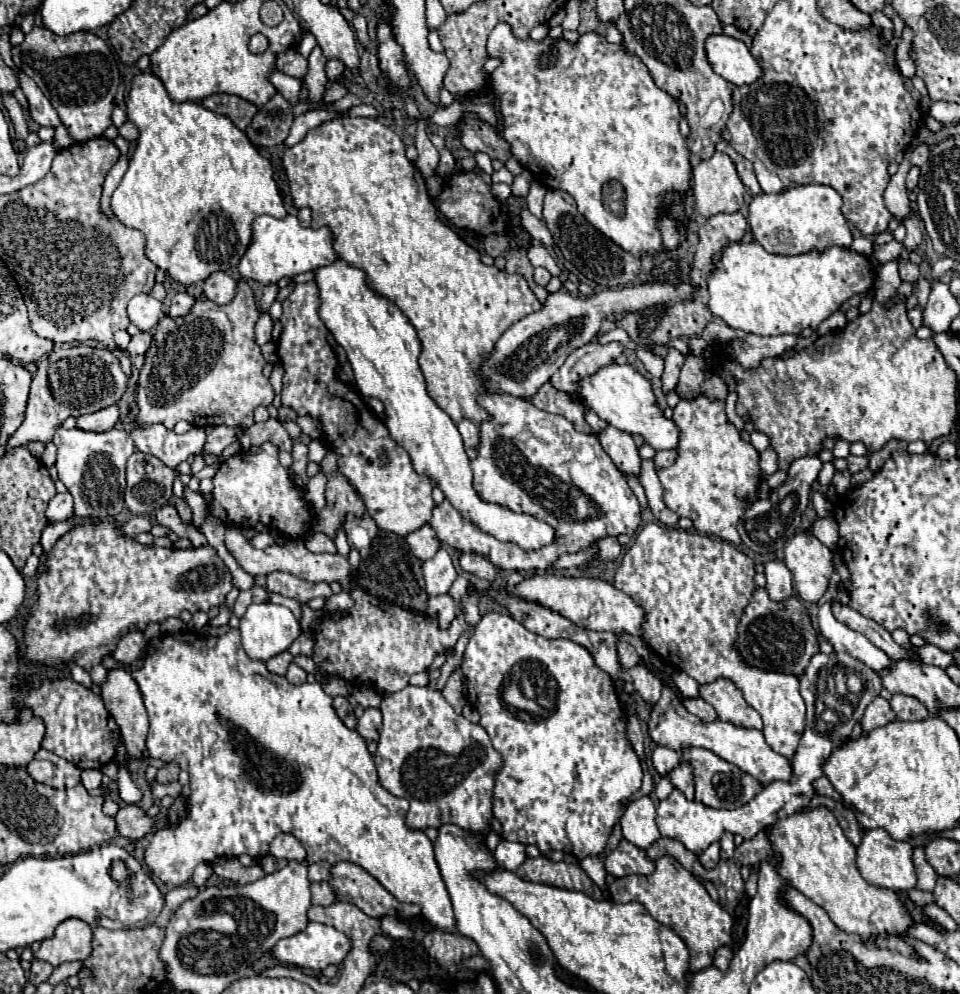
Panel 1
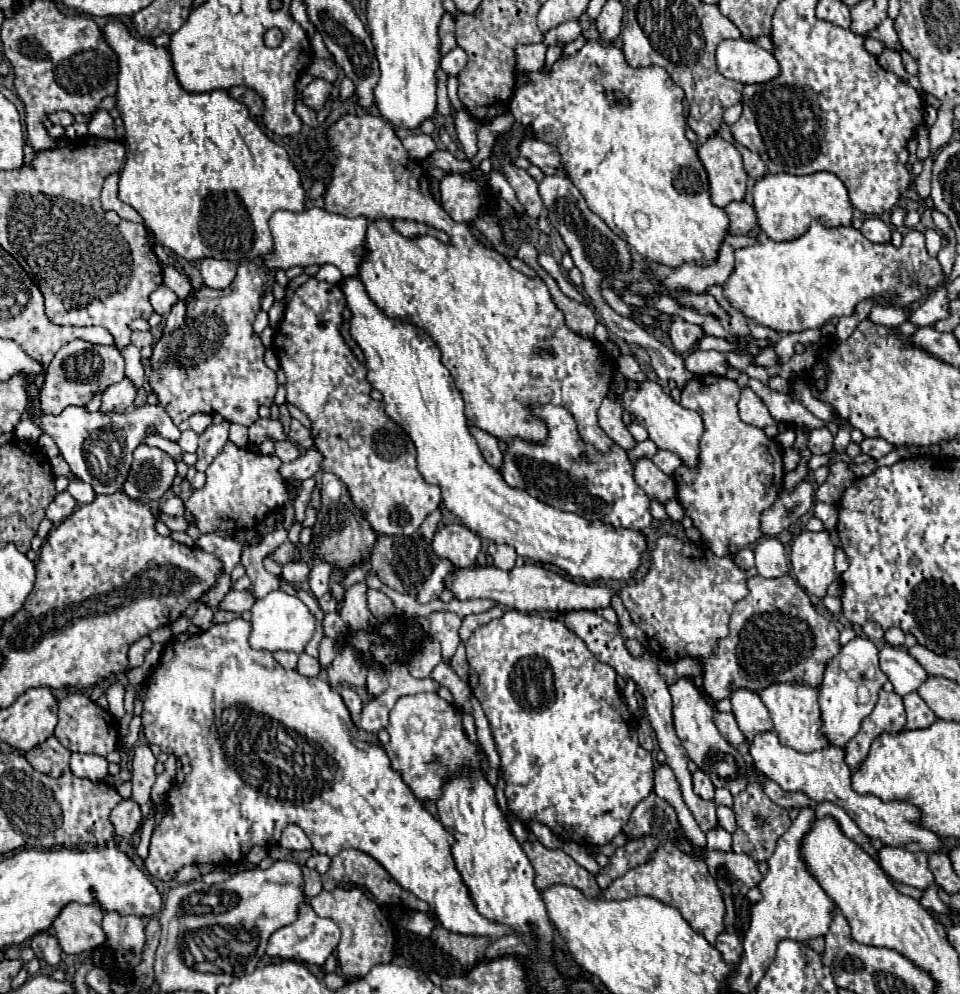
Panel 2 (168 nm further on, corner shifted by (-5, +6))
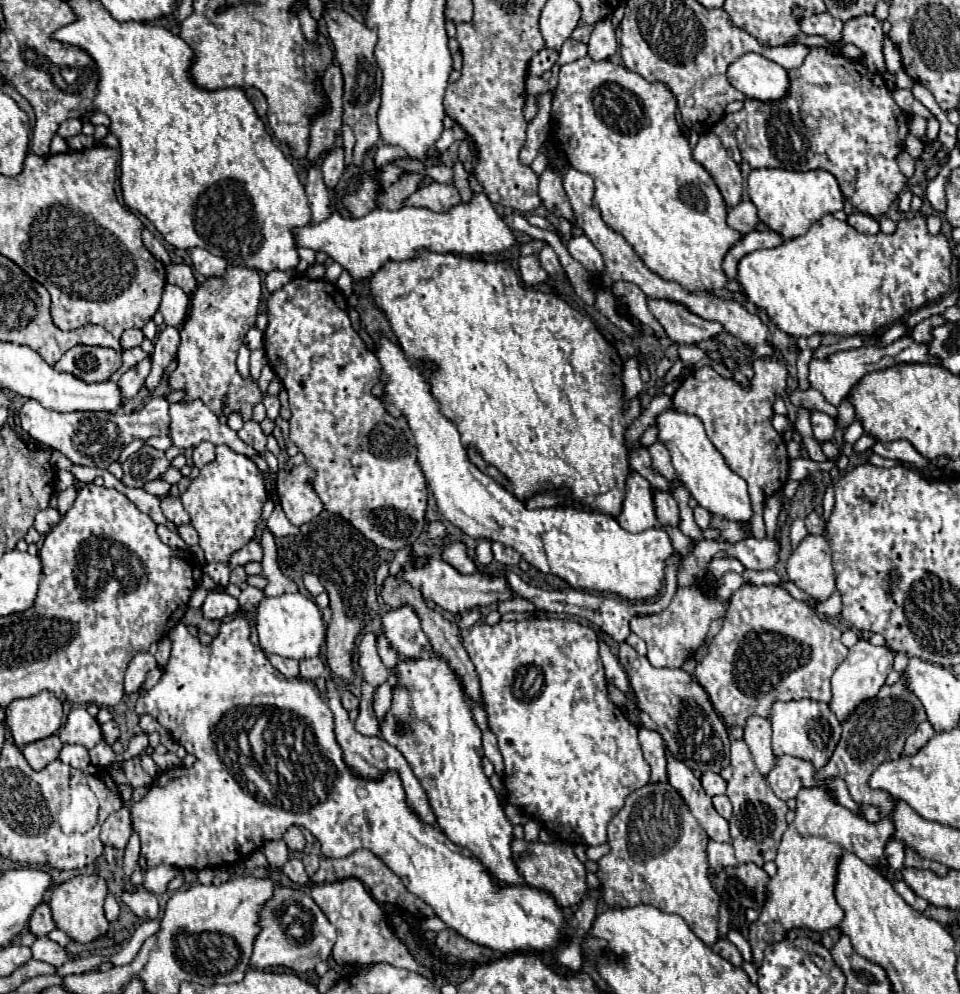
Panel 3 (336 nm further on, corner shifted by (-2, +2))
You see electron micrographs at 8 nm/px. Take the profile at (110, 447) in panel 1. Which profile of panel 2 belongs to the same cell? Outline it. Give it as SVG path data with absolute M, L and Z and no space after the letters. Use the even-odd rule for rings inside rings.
M145 405L135 413L101 413L101 411L87 413L83 407L67 407L57 417L47 417L39 411L39 425L33 421L31 415L27 415L15 427L14 435L19 441L34 443L41 435L41 429L47 431L55 439L59 453L69 463L71 473L77 479L89 483L95 495L113 495L123 491L123 483L133 463L133 451L137 449L139 443L143 443L151 421L161 437L169 441L179 441L181 437L179 427L167 417L163 409L159 409L159 405Z

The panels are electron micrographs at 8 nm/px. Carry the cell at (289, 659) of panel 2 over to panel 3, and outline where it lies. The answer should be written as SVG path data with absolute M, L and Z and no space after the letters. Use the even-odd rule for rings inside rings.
M268 655L270 663L284 675L284 677L298 677L298 661L296 659L286 659L280 655Z

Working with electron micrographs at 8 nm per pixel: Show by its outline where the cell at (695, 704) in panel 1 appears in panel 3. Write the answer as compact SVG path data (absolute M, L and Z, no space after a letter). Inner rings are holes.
M732 739L732 751L730 751L730 763L732 763L732 779L728 781L726 795L734 805L734 817L730 819L730 833L732 833L732 845L736 859L740 863L754 863L762 867L768 861L774 861L776 849L780 845L782 833L786 831L786 813L788 807L782 799L778 799L766 779L758 773L752 753L744 741Z

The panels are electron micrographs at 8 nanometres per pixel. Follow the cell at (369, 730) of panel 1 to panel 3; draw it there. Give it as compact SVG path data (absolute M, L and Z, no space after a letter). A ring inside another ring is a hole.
M362 683L362 699L360 699L360 715L356 719L356 729L362 735L380 735L380 723L374 715L372 709L372 697L374 697L374 687L368 683Z

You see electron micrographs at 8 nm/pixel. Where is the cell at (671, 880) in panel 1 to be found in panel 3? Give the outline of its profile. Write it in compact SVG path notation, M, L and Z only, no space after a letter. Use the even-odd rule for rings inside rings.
M648 783L626 797L626 805L608 823L608 845L610 853L598 861L596 877L602 883L602 899L608 907L636 907L640 903L652 905L662 913L680 915L690 929L706 945L718 939L718 909L720 897L708 879L708 859L706 845L710 837L696 823L682 795L666 783Z

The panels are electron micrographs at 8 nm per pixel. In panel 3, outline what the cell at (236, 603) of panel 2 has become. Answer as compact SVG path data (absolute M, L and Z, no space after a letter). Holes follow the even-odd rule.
M212 591L208 593L204 605L202 605L202 615L204 619L222 619L226 615L232 615L236 613L240 607L238 607L238 601L234 597L230 597L228 593L224 591Z

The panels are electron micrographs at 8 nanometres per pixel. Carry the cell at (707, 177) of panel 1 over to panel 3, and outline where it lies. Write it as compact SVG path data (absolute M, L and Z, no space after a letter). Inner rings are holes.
M712 131L702 133L698 145L692 149L692 157L710 173L724 195L726 205L736 207L742 195L742 175L740 167L732 161L732 157L728 157L720 139Z

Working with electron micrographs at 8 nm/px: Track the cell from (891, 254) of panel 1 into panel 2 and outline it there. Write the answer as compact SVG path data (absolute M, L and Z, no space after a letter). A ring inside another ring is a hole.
M867 219L867 221L863 223L863 227L861 227L861 233L863 233L869 241L885 245L885 243L891 243L891 233L893 233L893 231L891 231L891 227L885 225L881 219Z

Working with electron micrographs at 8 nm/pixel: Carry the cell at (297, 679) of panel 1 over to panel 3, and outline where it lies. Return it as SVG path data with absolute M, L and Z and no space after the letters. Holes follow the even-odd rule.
M314 657L314 659L302 659L300 661L300 677L314 681L320 675L324 675L324 663L318 657Z

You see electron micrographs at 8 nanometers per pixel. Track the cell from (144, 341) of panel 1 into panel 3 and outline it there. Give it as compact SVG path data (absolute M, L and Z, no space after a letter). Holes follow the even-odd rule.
M128 329L128 331L124 331L122 337L120 337L120 347L122 347L122 349L132 349L132 347L140 345L142 339L144 339L142 329Z

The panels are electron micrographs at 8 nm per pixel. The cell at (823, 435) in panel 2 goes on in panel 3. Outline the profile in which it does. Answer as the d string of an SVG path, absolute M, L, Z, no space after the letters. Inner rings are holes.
M812 411L812 431L814 431L816 441L822 443L822 441L832 439L834 429L836 429L836 421L830 415L822 411Z

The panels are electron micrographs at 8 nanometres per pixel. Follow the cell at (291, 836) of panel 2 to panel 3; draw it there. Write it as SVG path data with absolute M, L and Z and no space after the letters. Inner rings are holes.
M290 827L284 833L284 841L286 841L290 851L302 851L304 845L306 845L306 839L304 839L304 835L302 835L302 831L298 827Z

